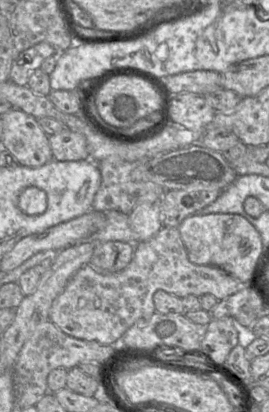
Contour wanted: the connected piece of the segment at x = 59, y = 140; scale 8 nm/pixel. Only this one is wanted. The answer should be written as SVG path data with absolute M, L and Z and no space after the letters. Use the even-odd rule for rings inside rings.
M65 128L49 136L53 159L58 161L77 161L90 159L83 135Z

